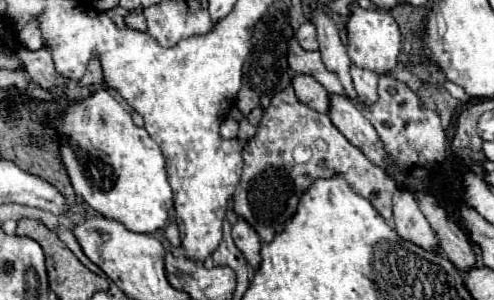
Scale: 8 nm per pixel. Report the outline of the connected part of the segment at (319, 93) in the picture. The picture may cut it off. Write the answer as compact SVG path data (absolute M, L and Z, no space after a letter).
M296 74L292 84L294 84L296 96L298 96L300 102L308 104L316 112L328 114L328 98L330 98L330 94L324 90L324 86L320 86L320 82L316 82L312 76Z

